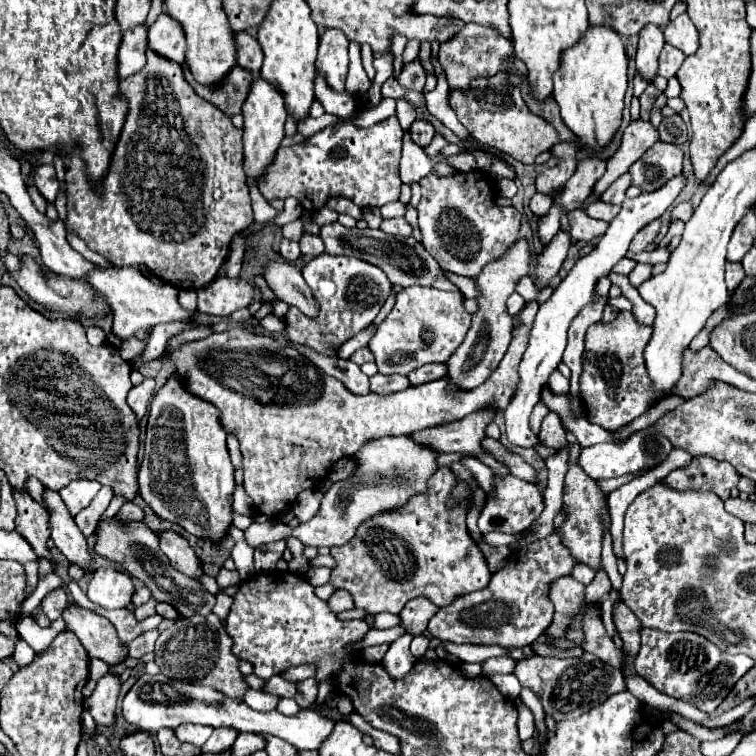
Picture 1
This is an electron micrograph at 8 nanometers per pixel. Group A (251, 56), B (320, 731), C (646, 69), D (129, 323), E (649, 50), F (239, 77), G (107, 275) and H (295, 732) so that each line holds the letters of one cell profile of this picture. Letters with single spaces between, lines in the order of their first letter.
A
B H
C E
D G
F

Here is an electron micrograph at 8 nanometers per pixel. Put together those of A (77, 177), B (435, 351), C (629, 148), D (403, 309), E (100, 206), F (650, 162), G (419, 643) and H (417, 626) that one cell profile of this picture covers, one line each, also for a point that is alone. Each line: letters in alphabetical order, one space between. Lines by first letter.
A E
B D
C
F
G
H

